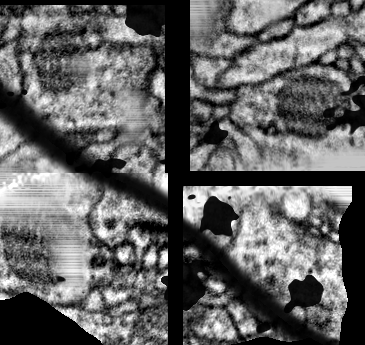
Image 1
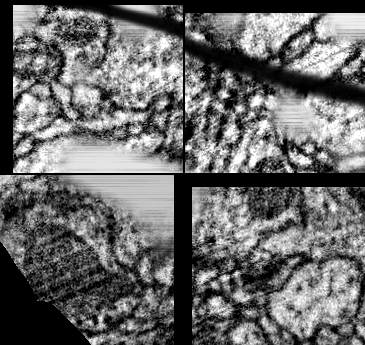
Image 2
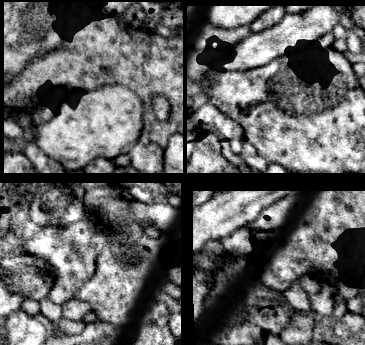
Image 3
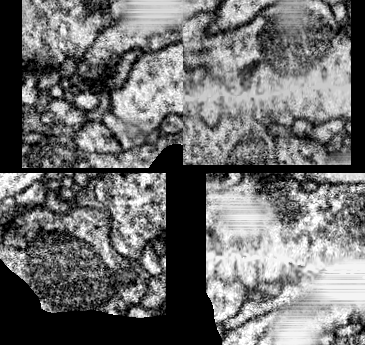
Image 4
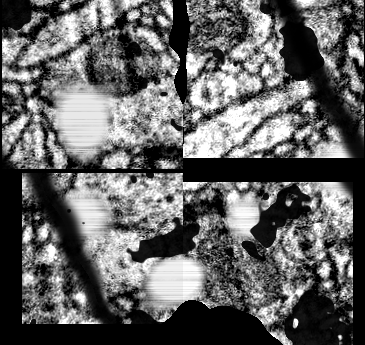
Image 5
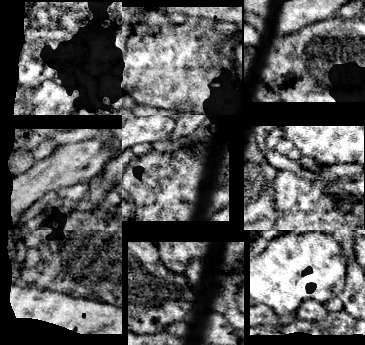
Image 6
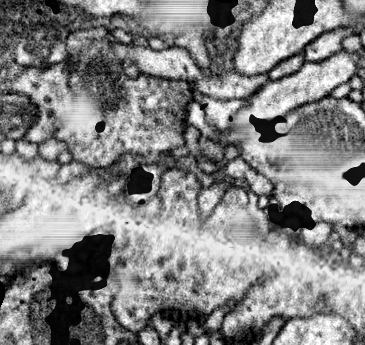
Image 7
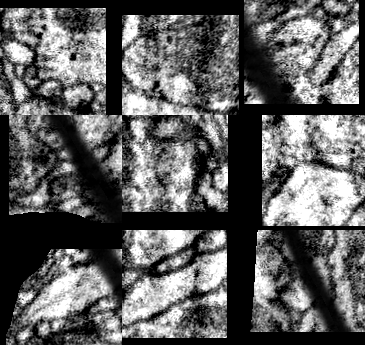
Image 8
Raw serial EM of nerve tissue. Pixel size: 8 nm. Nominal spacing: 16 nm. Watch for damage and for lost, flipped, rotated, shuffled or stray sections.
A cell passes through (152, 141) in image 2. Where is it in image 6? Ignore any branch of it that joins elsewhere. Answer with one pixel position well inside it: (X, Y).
(149, 130)

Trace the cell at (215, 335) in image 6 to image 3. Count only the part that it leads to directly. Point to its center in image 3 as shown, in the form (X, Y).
(14, 167)

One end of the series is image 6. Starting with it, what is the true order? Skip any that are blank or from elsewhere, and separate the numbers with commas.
6, 2, 4, 3, 7, 1, 5, 8

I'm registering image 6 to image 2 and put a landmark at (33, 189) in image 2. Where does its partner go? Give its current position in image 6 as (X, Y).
(73, 196)

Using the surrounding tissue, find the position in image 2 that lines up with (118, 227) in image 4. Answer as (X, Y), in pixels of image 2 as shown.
(118, 233)

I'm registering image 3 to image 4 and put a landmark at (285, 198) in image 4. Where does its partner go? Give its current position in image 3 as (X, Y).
(125, 241)

